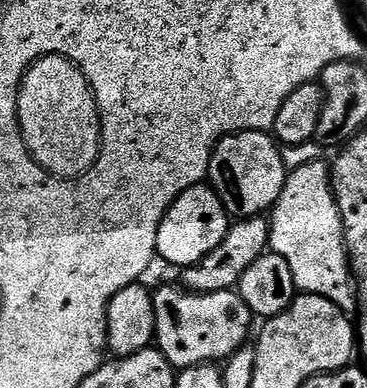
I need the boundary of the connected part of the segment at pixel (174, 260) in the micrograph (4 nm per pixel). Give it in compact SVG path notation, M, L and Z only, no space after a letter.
M203 184L188 188L170 205L160 224L160 232L156 236L157 257L177 268L196 264L225 240L231 225L231 215L227 214L226 206L213 186Z

